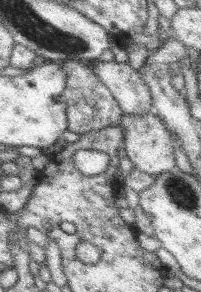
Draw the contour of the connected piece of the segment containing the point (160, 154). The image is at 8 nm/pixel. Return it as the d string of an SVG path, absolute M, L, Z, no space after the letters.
M154 113L123 116L123 149L132 167L157 176L175 167L175 143L163 121Z

